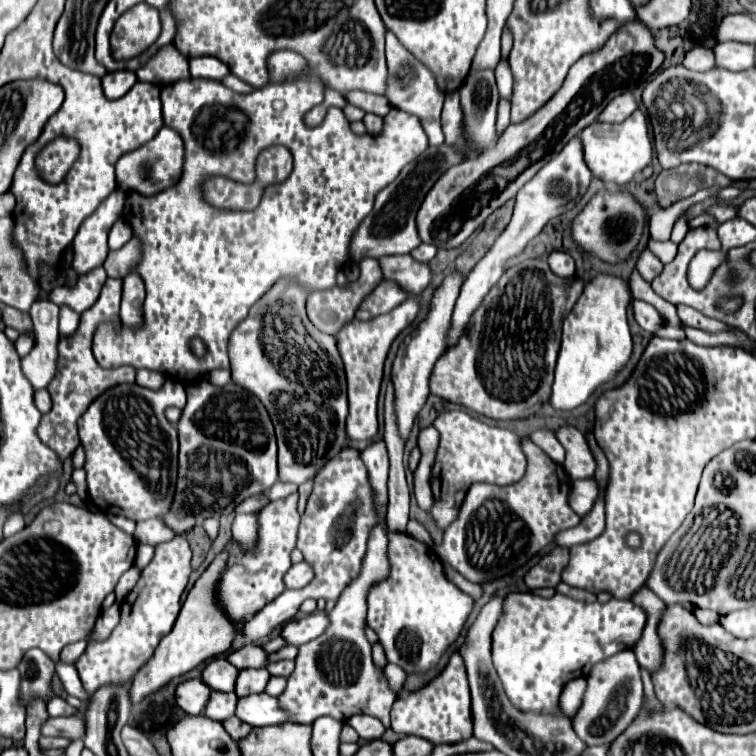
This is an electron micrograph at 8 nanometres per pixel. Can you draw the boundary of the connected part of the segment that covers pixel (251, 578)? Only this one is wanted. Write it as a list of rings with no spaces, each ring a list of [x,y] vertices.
[[[292,494],[284,500],[270,502],[258,512],[258,540],[254,548],[246,550],[242,544],[230,538],[226,546],[228,562],[218,580],[218,600],[224,614],[232,620],[232,624],[240,624],[242,620],[254,616],[266,606],[266,602],[272,602],[286,590],[284,574],[292,566],[290,552],[296,546],[296,536],[300,526],[300,514],[296,512],[296,502],[298,494]]]

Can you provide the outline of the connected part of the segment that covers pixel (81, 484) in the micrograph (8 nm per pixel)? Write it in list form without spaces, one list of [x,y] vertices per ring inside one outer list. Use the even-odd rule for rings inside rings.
[[[78,468],[72,472],[72,482],[78,486],[78,496],[82,500],[86,500],[88,492],[86,492],[86,470],[84,468]]]

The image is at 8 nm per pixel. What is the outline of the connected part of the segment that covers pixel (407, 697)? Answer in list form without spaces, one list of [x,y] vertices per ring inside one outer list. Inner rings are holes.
[[[456,654],[450,656],[448,666],[444,668],[444,672],[440,676],[436,676],[426,688],[418,690],[418,692],[406,692],[400,690],[398,692],[398,700],[394,702],[392,708],[392,730],[398,734],[414,734],[420,738],[430,740],[432,744],[454,744],[454,742],[462,742],[466,738],[472,736],[472,712],[470,712],[470,688],[468,688],[468,680],[466,680],[466,670],[464,670],[464,662],[462,658]]]

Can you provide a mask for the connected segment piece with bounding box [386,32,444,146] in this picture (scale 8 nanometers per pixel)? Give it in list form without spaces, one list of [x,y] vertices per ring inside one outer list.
[[[386,32],[386,60],[388,60],[388,92],[386,98],[398,110],[410,112],[420,118],[424,132],[430,138],[430,146],[438,146],[444,142],[444,134],[440,128],[440,110],[444,102],[444,92],[440,92],[434,74],[420,62],[412,52],[408,52],[400,40],[392,32]]]

